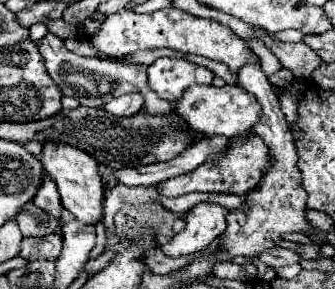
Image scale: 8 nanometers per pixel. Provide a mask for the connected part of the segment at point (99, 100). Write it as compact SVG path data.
M47 33L47 37L43 37L37 45L39 45L39 53L45 59L45 67L49 69L49 75L57 83L61 93L77 99L81 105L103 107L105 103L109 103L109 99L115 99L129 91L141 91L141 95L145 97L143 109L147 113L171 113L173 111L171 103L157 99L157 95L147 87L147 73L145 73L147 67L145 65L123 65L123 63L105 61L105 59L75 55L73 51L65 47L63 39L59 39L53 33Z

